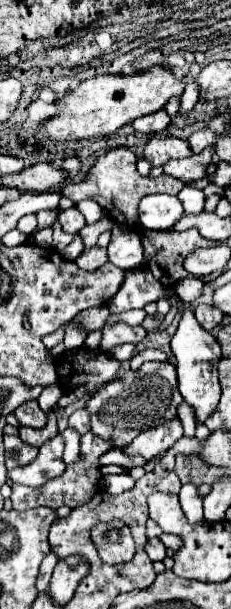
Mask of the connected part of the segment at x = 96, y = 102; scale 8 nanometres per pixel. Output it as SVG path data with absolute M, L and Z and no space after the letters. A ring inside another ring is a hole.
M151 66L149 70L139 70L127 76L95 76L79 82L75 90L57 98L57 114L41 122L41 128L47 132L47 138L55 144L107 136L119 130L121 126L131 124L135 118L161 110L173 96L181 96L183 88L185 78L169 66Z

